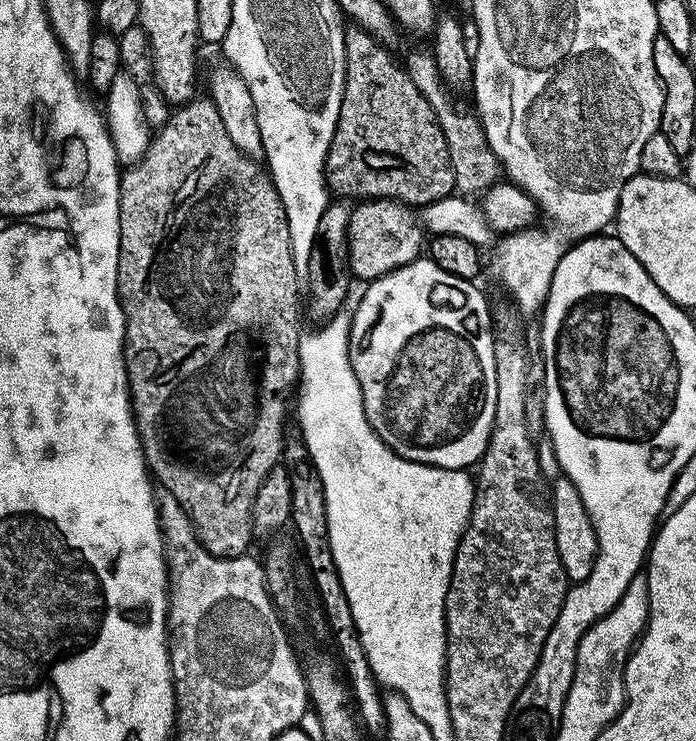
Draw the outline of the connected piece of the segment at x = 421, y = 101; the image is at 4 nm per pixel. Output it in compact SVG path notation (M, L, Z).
M348 26L344 30L344 97L342 98L342 106L338 114L338 126L334 130L334 138L330 142L330 150L328 157L324 163L324 174L326 184L333 193L336 192L337 197L348 198L344 196L360 196L356 198L367 198L370 200L400 200L409 206L423 206L425 204L433 204L436 200L441 200L456 192L456 179L454 178L454 170L450 166L450 150L446 146L446 138L442 134L442 126L438 122L438 118L434 114L434 110L430 106L430 102L426 102L424 95L418 90L418 86L414 86L414 82L408 76L407 71L387 52L385 45L381 43L372 33L359 26Z

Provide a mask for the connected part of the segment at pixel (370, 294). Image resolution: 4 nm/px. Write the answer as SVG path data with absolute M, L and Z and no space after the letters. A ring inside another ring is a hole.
M421 258L386 274L382 278L371 281L368 288L360 296L356 309L350 312L348 330L348 361L360 383L364 413L370 426L380 435L380 441L402 458L413 460L419 464L429 464L435 468L471 469L479 465L484 451L488 449L488 439L492 433L494 422L494 402L498 402L498 382L494 366L494 312L488 309L488 300L476 289L471 280L454 278L454 274L446 274L442 266L438 266L430 258Z

